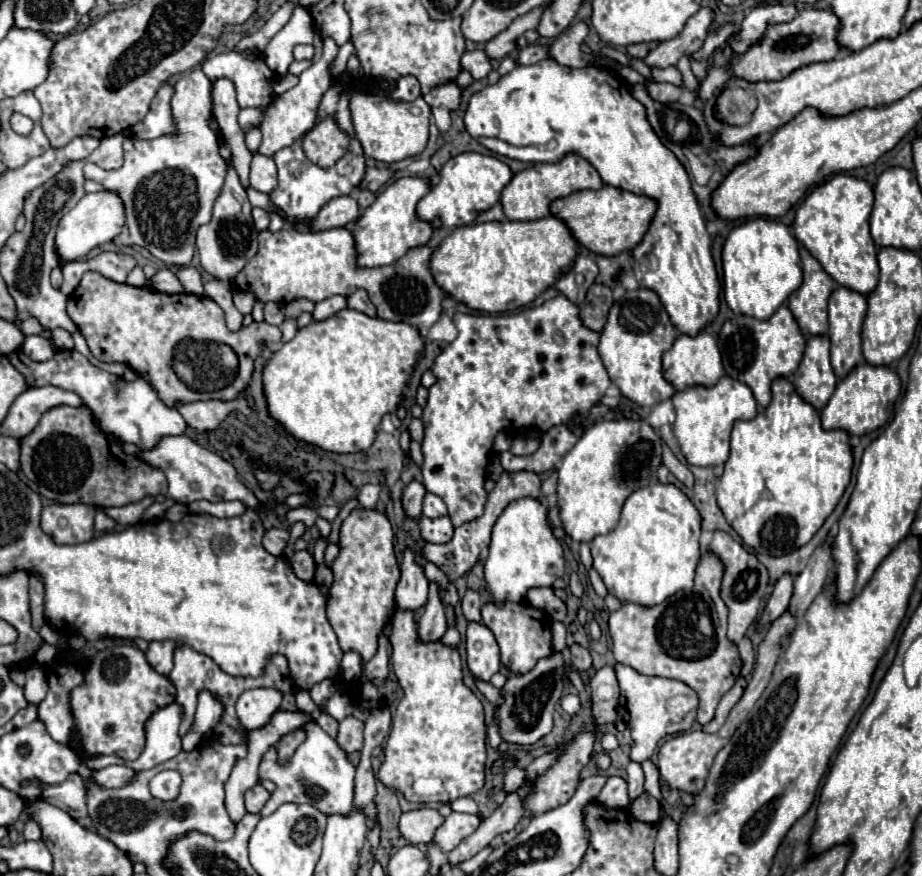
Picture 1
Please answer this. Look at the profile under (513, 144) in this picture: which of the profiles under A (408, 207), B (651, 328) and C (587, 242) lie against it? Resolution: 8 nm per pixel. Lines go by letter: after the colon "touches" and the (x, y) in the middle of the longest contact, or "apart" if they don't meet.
A: apart
B: touches (663, 306)
C: touches (638, 195)

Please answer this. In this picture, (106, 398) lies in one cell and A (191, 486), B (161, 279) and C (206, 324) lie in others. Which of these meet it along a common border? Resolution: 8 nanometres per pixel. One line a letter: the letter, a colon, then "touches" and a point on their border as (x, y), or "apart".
A: touches (159, 439)
B: apart
C: touches (156, 393)

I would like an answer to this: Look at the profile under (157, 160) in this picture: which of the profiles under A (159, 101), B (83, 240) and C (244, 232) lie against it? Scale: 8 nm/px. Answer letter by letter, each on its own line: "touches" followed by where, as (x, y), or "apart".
A: touches (171, 119)
B: touches (124, 209)
C: touches (215, 198)

